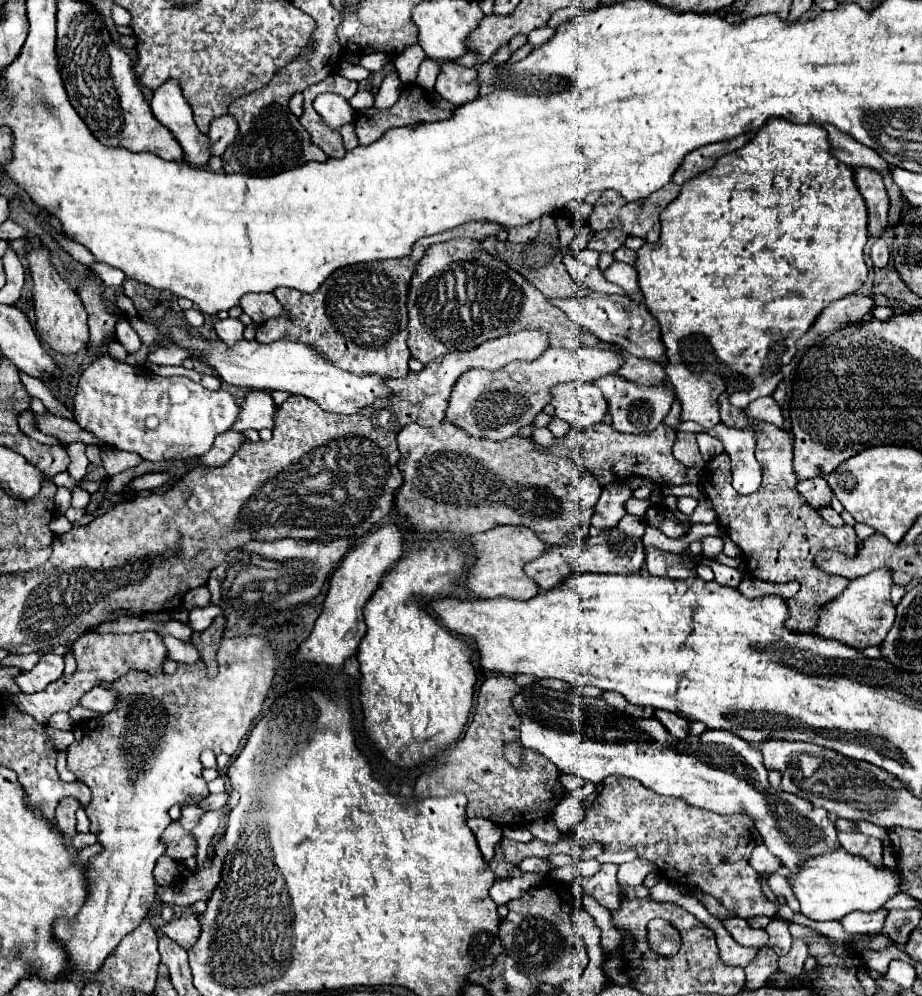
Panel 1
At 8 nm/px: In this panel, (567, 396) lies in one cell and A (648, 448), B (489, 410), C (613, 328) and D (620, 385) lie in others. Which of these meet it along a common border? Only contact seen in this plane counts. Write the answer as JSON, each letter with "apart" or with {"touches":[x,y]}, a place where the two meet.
{"A":{"touches":[587,426]},"B":{"touches":[566,382]},"C":"apart","D":{"touches":[602,395]}}

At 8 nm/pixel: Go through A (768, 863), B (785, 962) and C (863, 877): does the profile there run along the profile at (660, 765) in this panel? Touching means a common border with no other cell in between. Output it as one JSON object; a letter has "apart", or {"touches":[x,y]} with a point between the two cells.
{"A":{"touches":[774,854]},"B":"apart","C":{"touches":[808,857]}}

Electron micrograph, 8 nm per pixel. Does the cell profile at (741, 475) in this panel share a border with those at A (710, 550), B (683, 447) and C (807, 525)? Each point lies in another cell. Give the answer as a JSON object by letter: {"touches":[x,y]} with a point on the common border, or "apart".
{"A":"apart","B":{"touches":[685,431]},"C":{"touches":[754,455]}}

